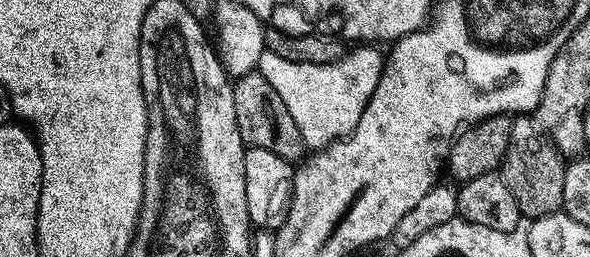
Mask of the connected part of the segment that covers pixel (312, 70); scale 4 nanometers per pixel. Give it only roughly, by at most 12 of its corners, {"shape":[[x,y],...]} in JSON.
{"shape":[[370,44],[332,64],[266,50],[276,88],[307,147],[353,134],[382,75]]}

